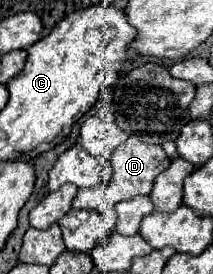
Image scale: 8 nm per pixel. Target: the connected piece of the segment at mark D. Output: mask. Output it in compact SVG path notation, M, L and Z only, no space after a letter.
M130 135L124 141L124 145L120 145L116 149L116 153L112 153L110 165L112 165L112 177L106 183L100 183L100 185L90 187L90 189L78 189L78 195L72 203L74 209L104 211L104 209L114 207L120 201L126 201L126 199L132 199L132 197L138 197L138 195L150 195L156 175L162 173L170 165L170 159L160 145L140 143L136 135Z

